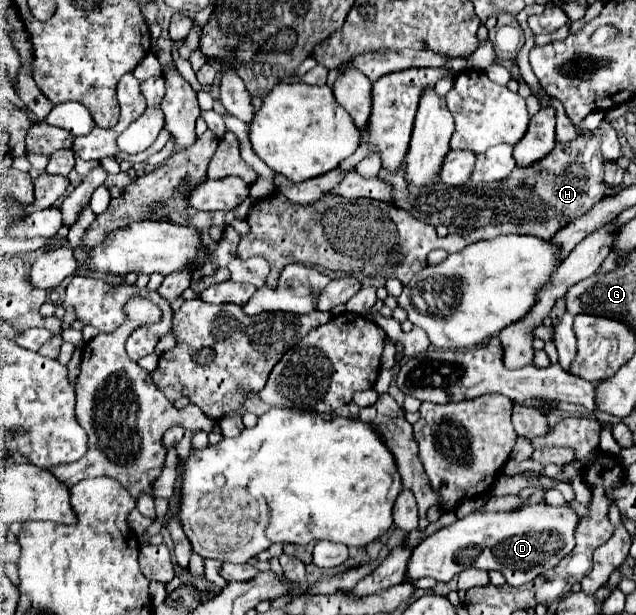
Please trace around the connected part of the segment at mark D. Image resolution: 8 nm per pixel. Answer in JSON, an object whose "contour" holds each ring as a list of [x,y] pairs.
{"contour":[[[526,506],[518,512],[480,514],[472,512],[452,526],[444,526],[426,540],[422,540],[408,558],[406,580],[420,580],[424,576],[448,582],[454,574],[474,566],[482,570],[500,570],[510,586],[526,584],[526,580],[554,568],[574,548],[574,526],[578,516],[570,506]]]}

